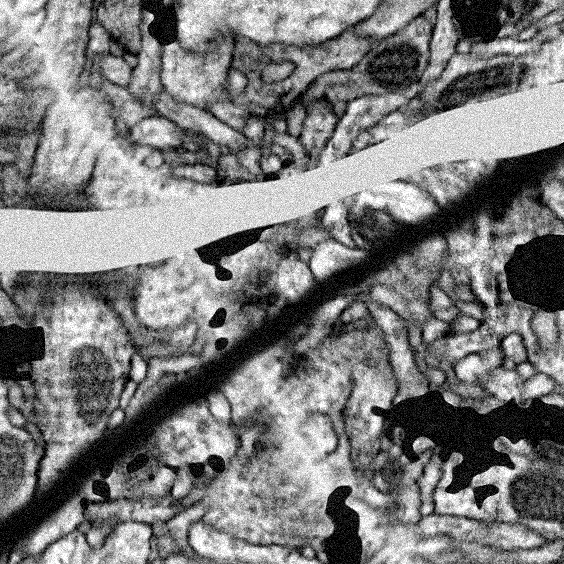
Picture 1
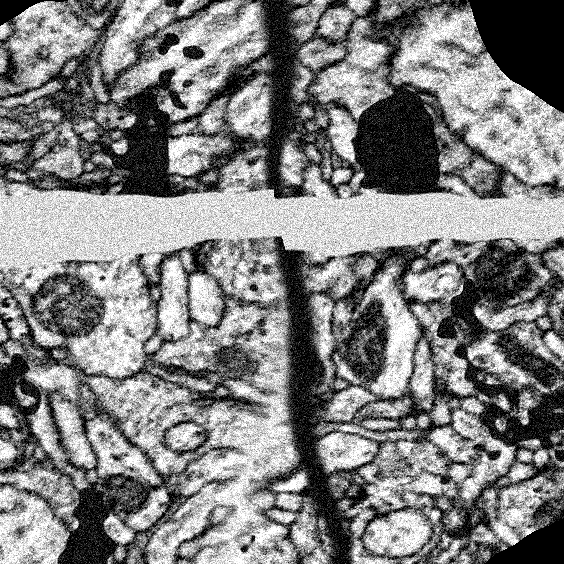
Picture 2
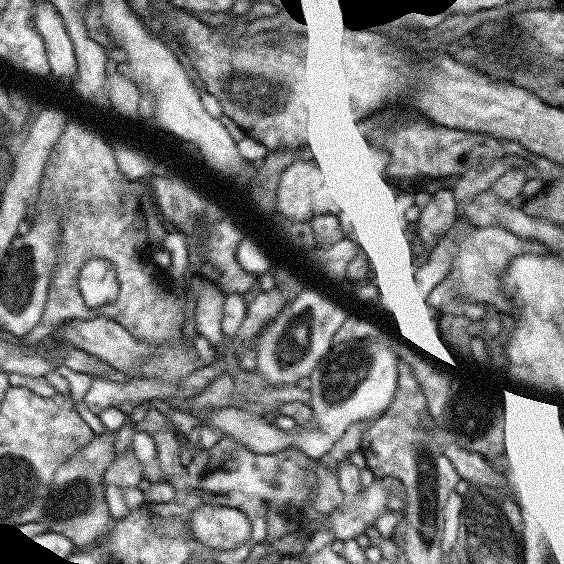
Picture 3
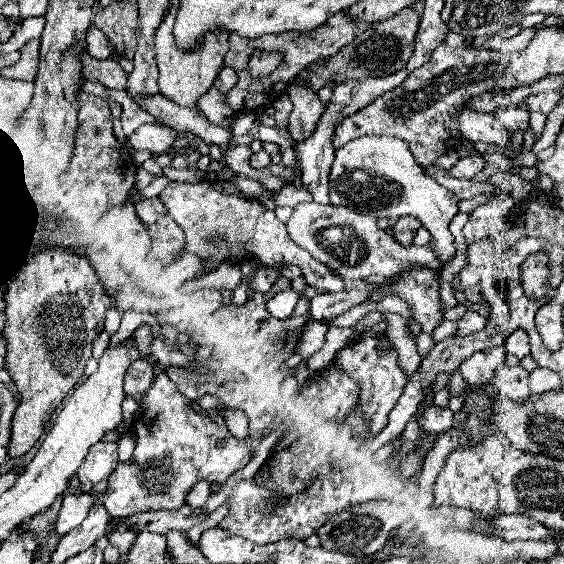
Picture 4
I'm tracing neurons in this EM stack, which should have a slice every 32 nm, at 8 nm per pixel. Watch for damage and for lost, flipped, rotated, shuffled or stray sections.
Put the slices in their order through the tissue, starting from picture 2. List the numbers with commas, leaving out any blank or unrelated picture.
2, 3, 1, 4

